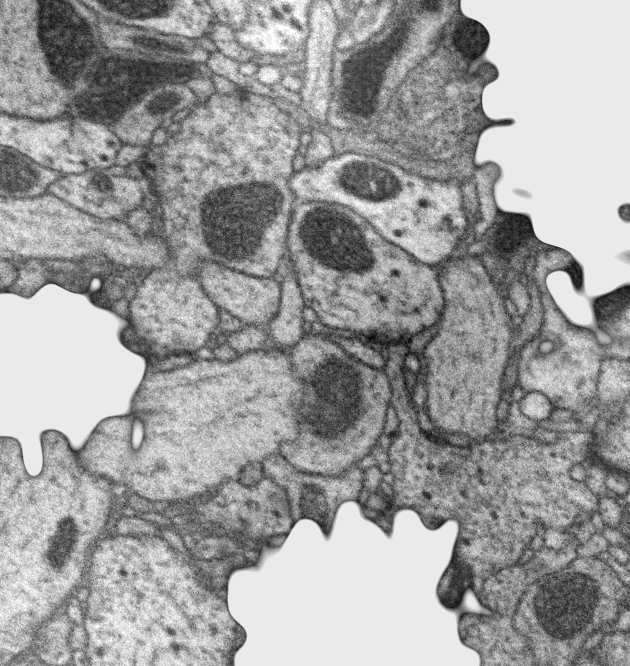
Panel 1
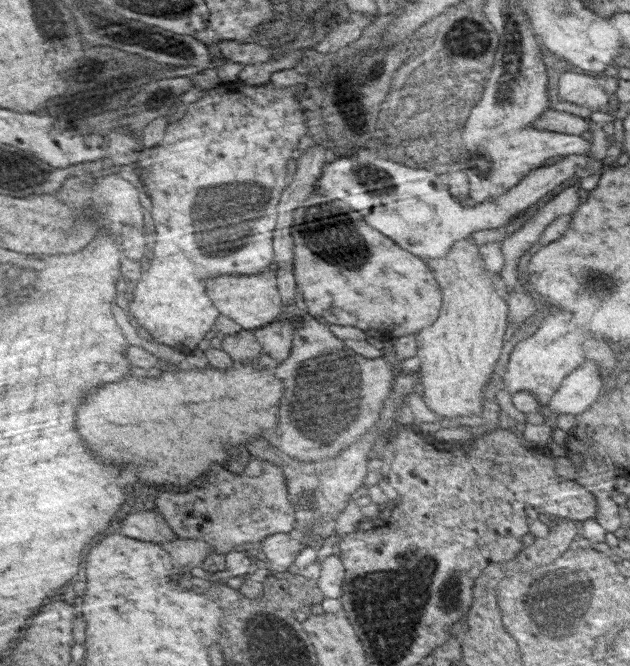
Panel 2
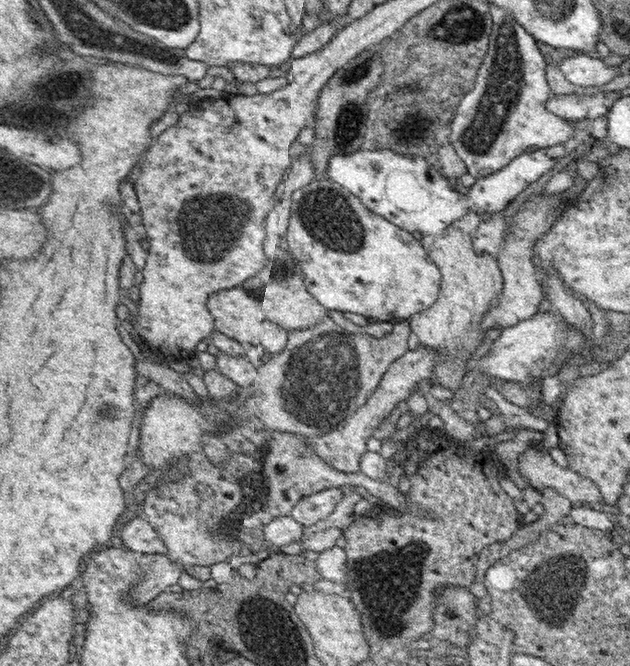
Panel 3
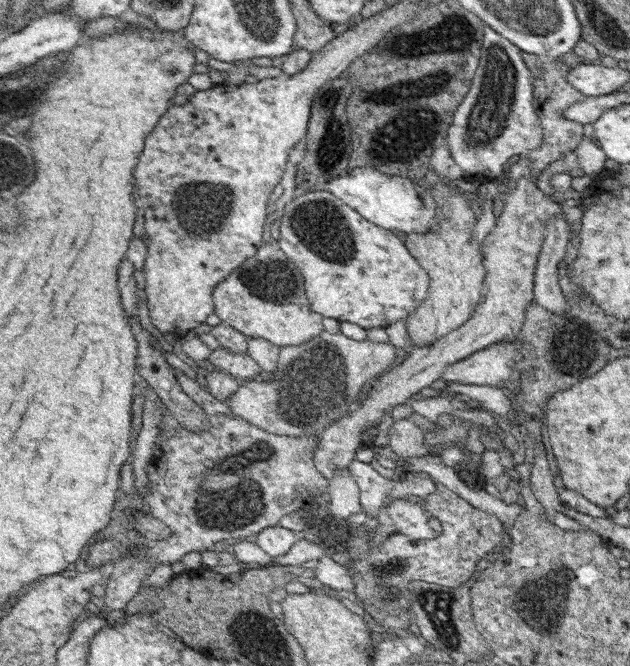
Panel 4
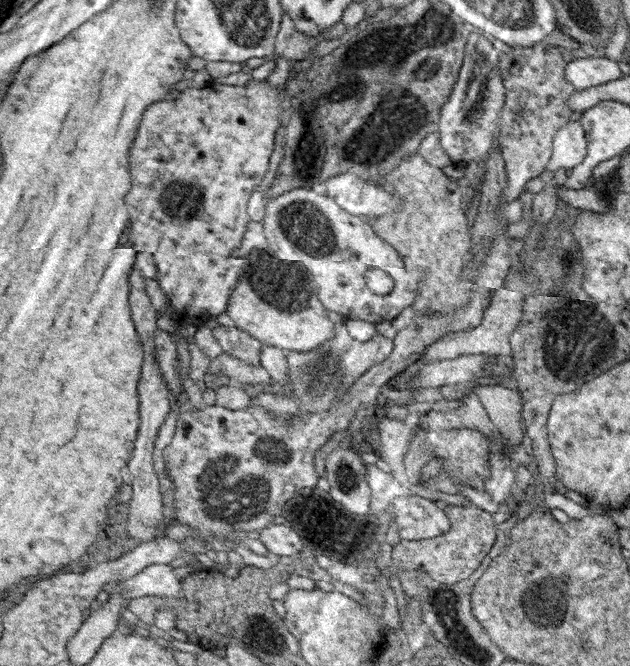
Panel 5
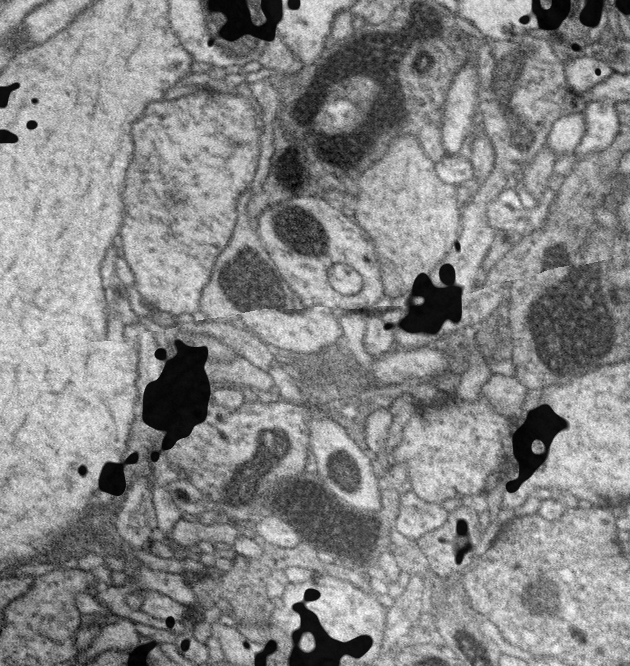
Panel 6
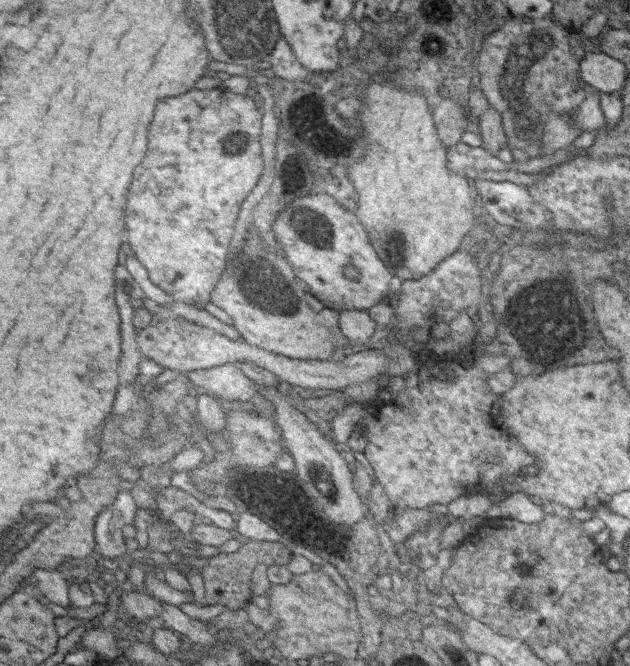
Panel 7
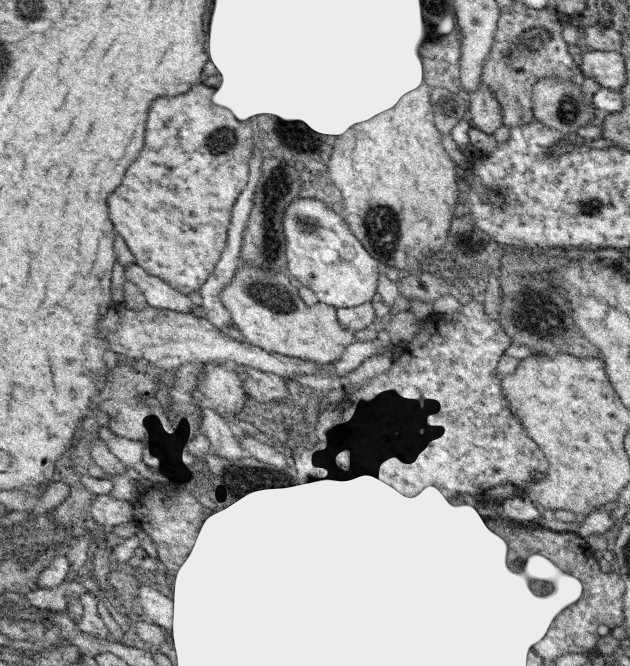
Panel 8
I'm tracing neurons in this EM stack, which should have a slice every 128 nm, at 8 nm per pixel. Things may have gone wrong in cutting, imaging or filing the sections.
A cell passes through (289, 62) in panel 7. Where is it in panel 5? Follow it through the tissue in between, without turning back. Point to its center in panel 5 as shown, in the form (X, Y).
(290, 45)

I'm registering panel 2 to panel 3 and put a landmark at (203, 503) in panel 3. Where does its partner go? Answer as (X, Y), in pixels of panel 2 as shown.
(205, 490)

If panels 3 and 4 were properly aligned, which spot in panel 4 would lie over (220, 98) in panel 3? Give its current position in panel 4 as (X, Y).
(222, 85)

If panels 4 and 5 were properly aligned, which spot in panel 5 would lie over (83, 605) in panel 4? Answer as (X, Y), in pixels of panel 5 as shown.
(94, 606)

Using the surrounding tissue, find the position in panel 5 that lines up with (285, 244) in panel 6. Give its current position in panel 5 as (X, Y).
(289, 240)

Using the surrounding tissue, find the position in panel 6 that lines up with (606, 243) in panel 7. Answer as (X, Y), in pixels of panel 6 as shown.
(591, 246)

